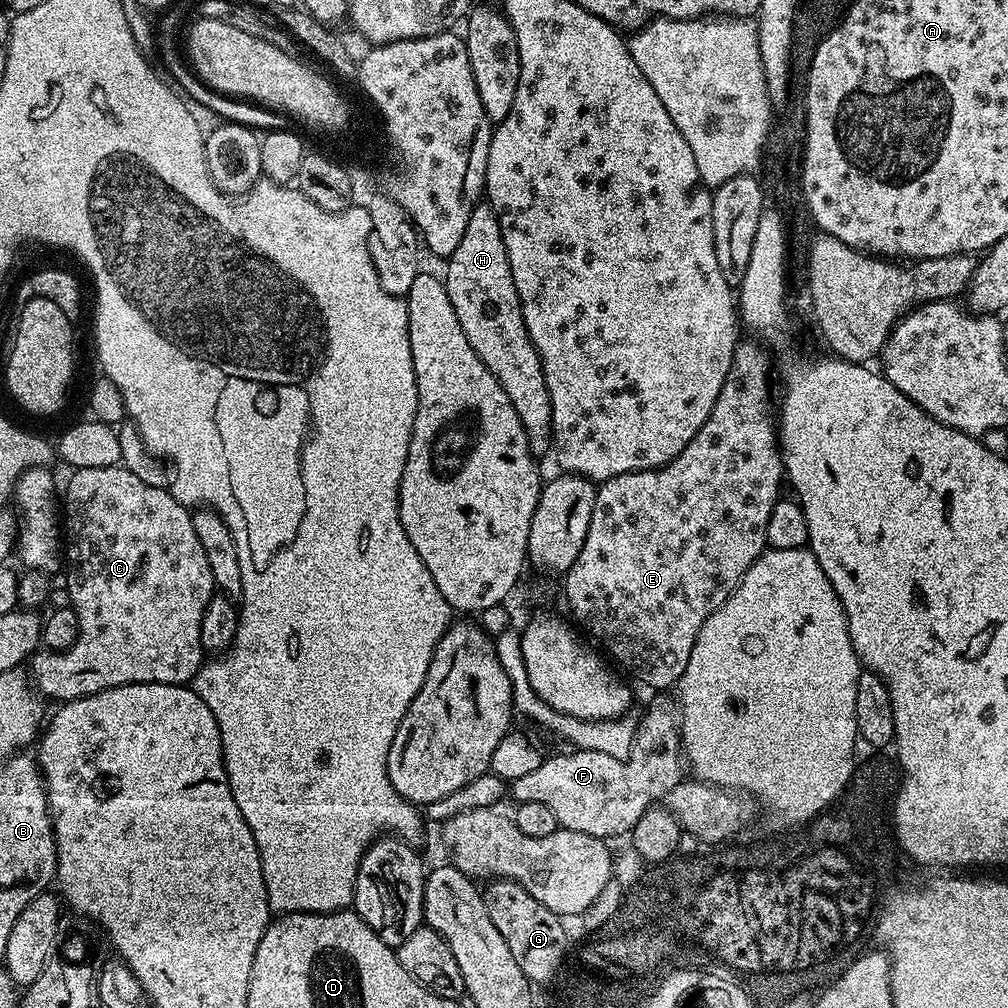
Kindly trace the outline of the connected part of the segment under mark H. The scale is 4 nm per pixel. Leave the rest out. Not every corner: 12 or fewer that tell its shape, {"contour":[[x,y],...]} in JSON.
{"contour":[[477,204],[444,288],[466,342],[552,447],[550,390],[491,204]]}

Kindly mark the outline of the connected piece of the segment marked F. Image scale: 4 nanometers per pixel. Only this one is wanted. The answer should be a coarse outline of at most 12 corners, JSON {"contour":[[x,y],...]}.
{"contour":[[656,694],[638,751],[567,750],[511,781],[560,828],[631,833],[686,778],[675,699]]}

